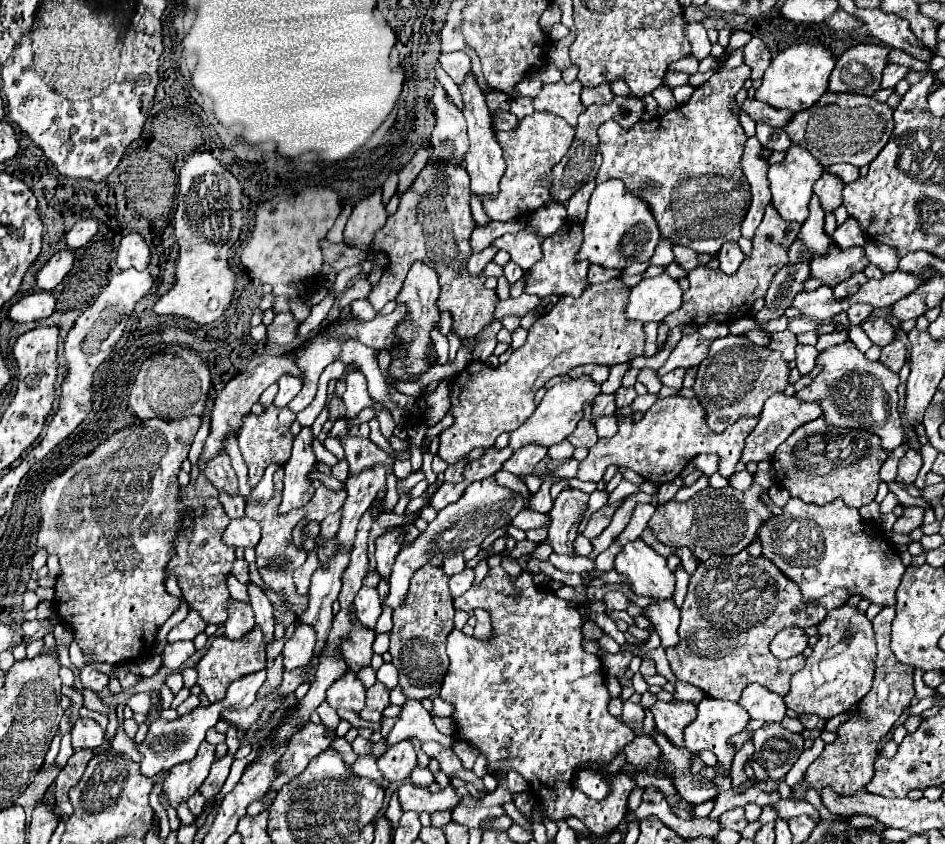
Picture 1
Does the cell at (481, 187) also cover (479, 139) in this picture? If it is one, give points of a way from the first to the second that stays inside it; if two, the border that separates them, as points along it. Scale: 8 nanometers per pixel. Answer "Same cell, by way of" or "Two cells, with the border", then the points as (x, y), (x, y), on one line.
Same cell, by way of (482, 186)

